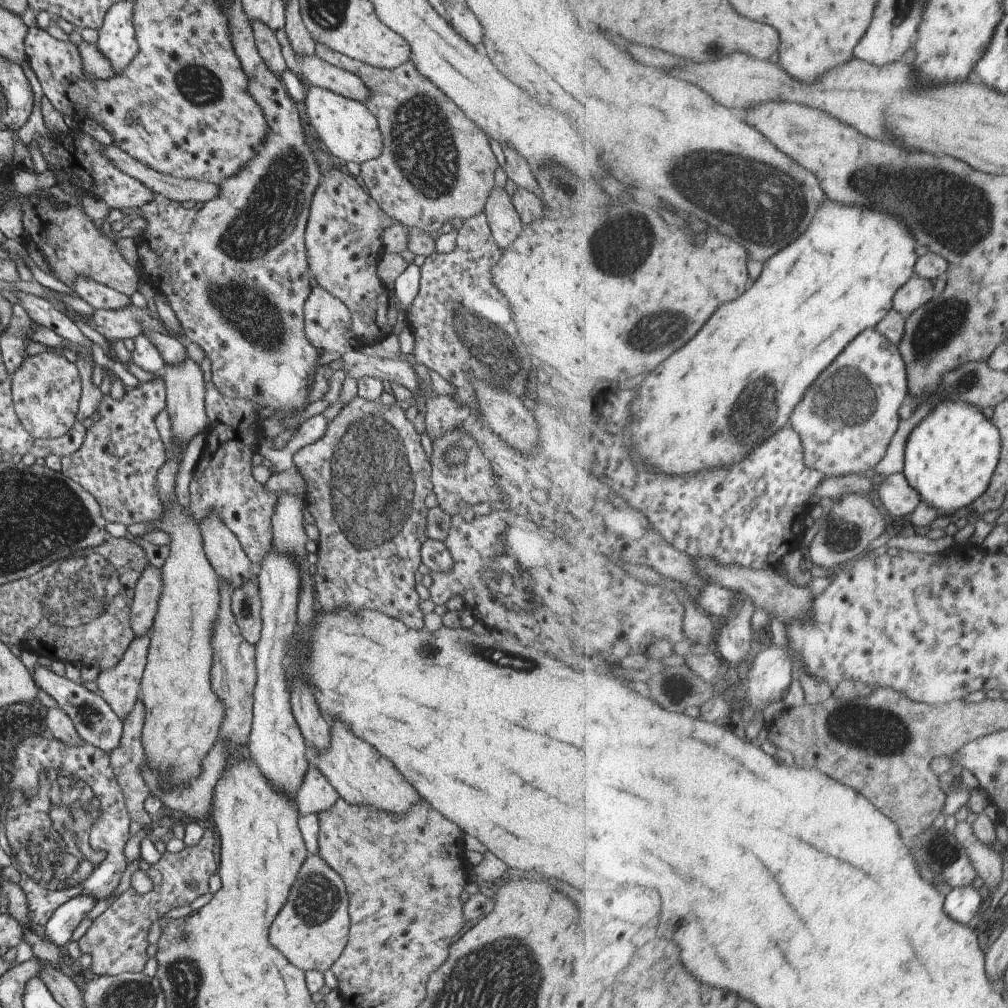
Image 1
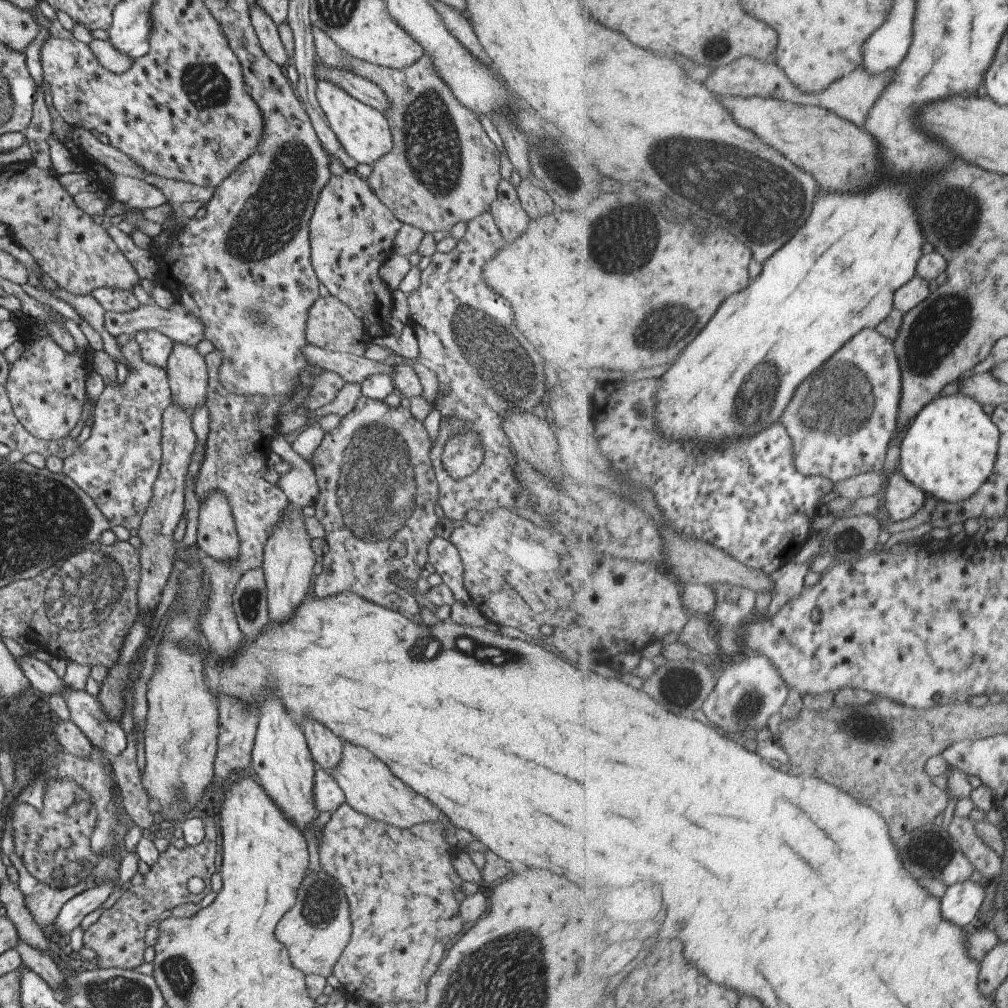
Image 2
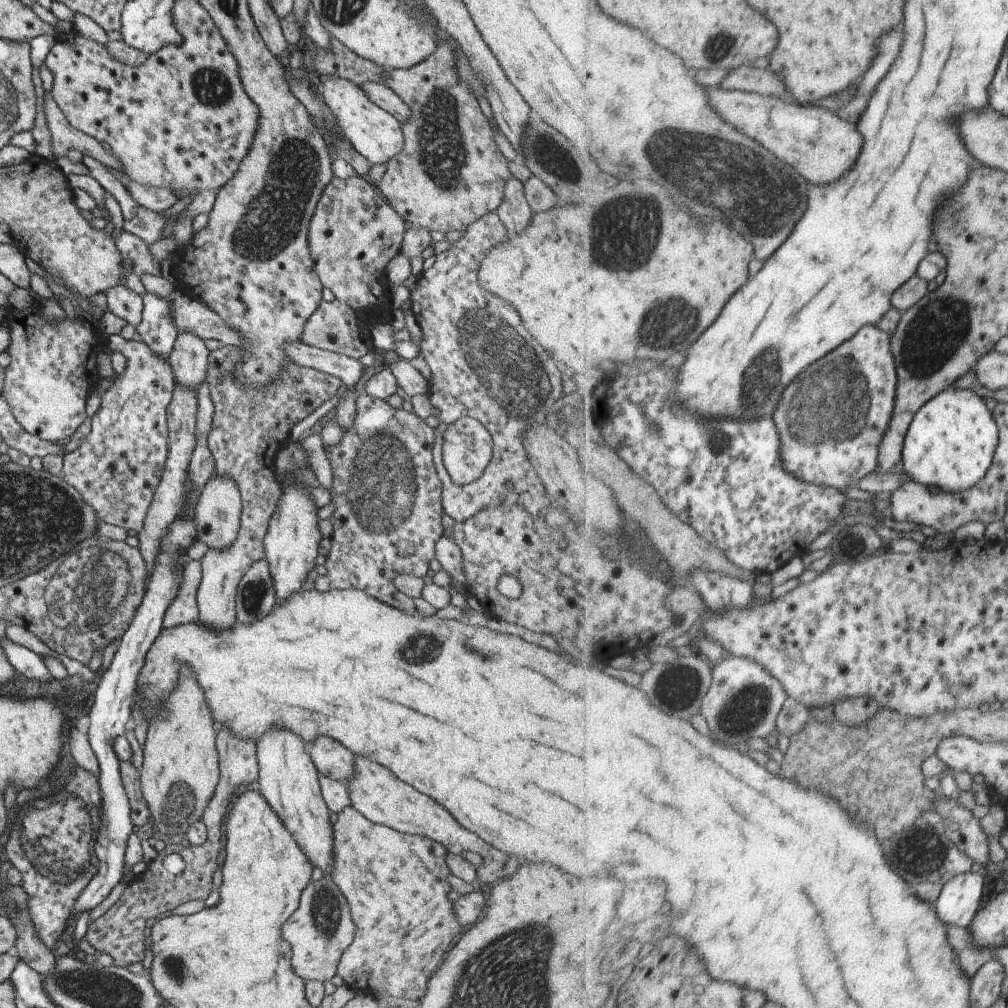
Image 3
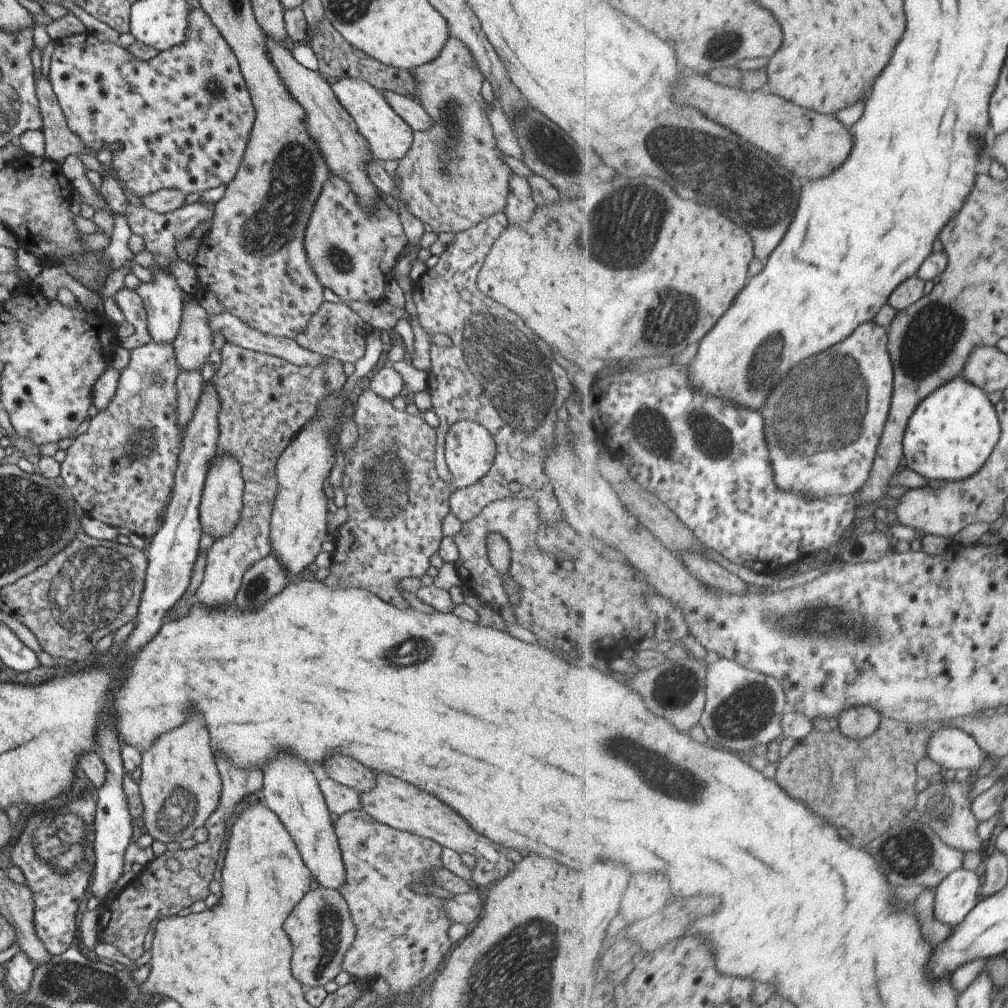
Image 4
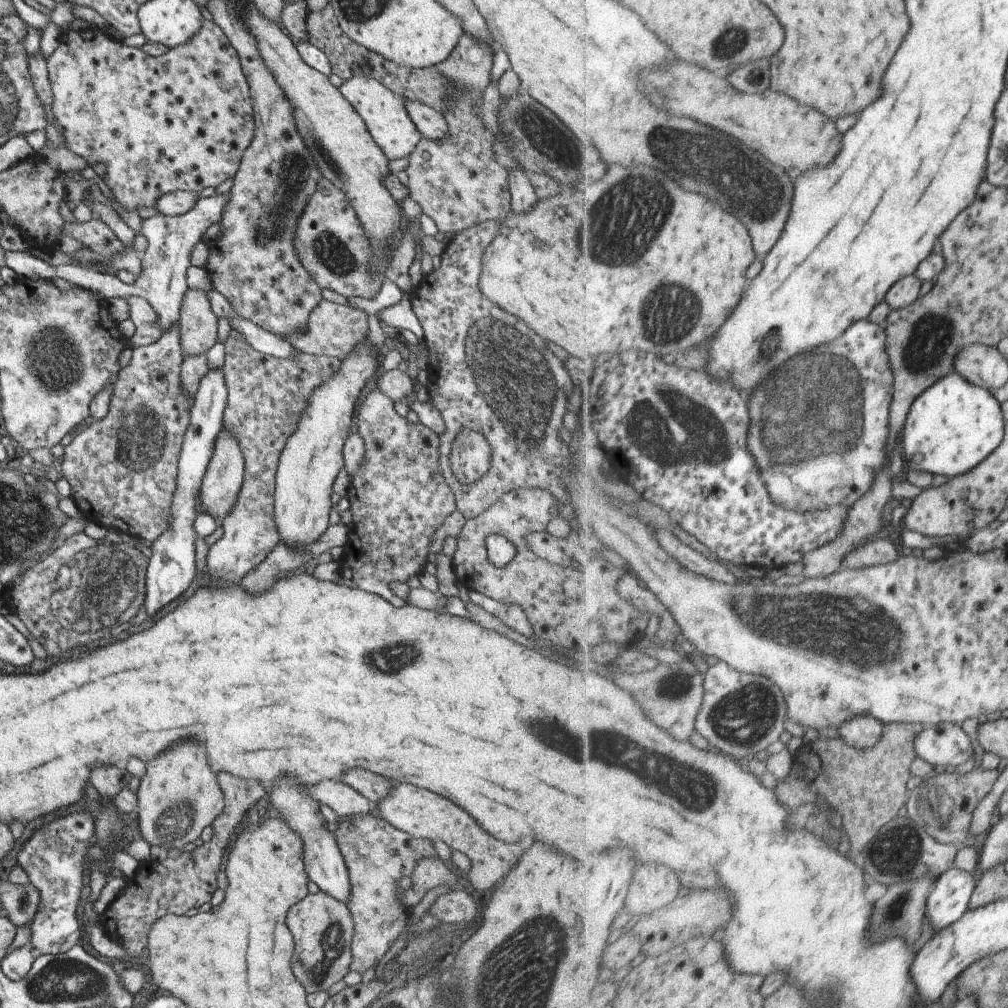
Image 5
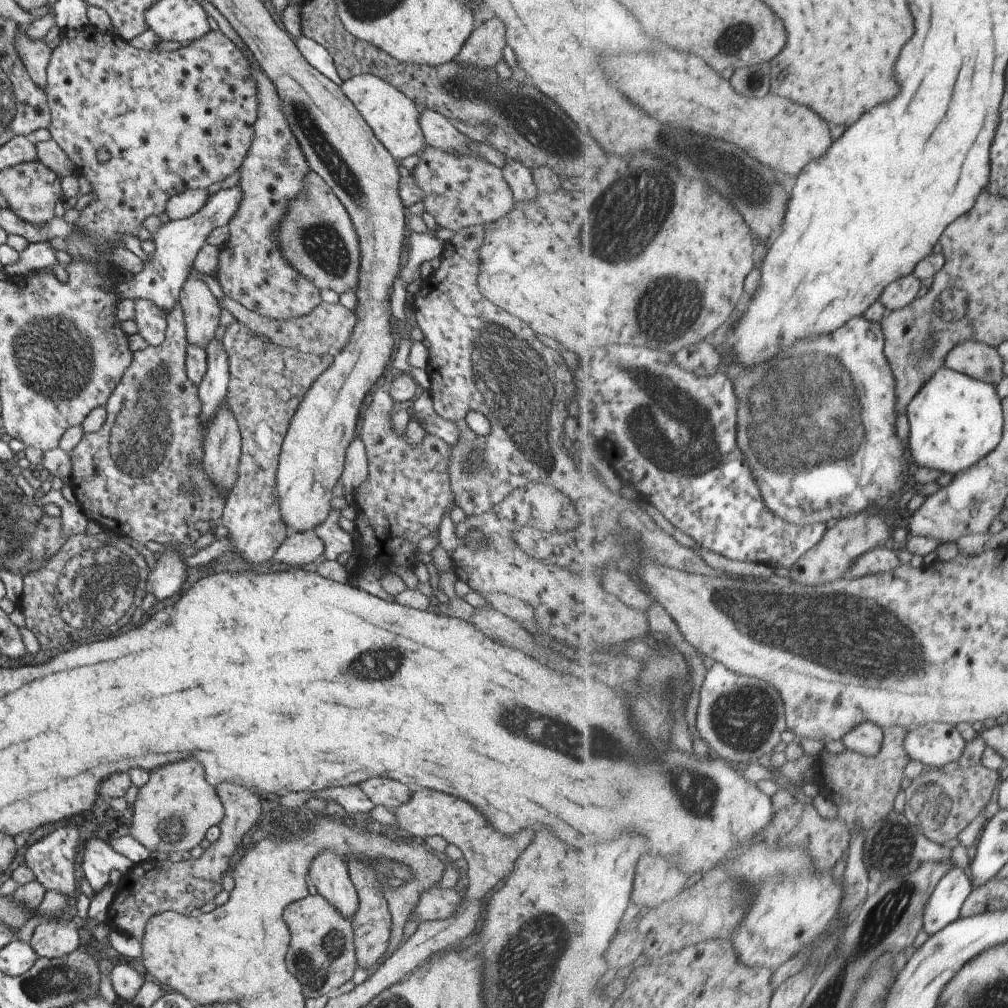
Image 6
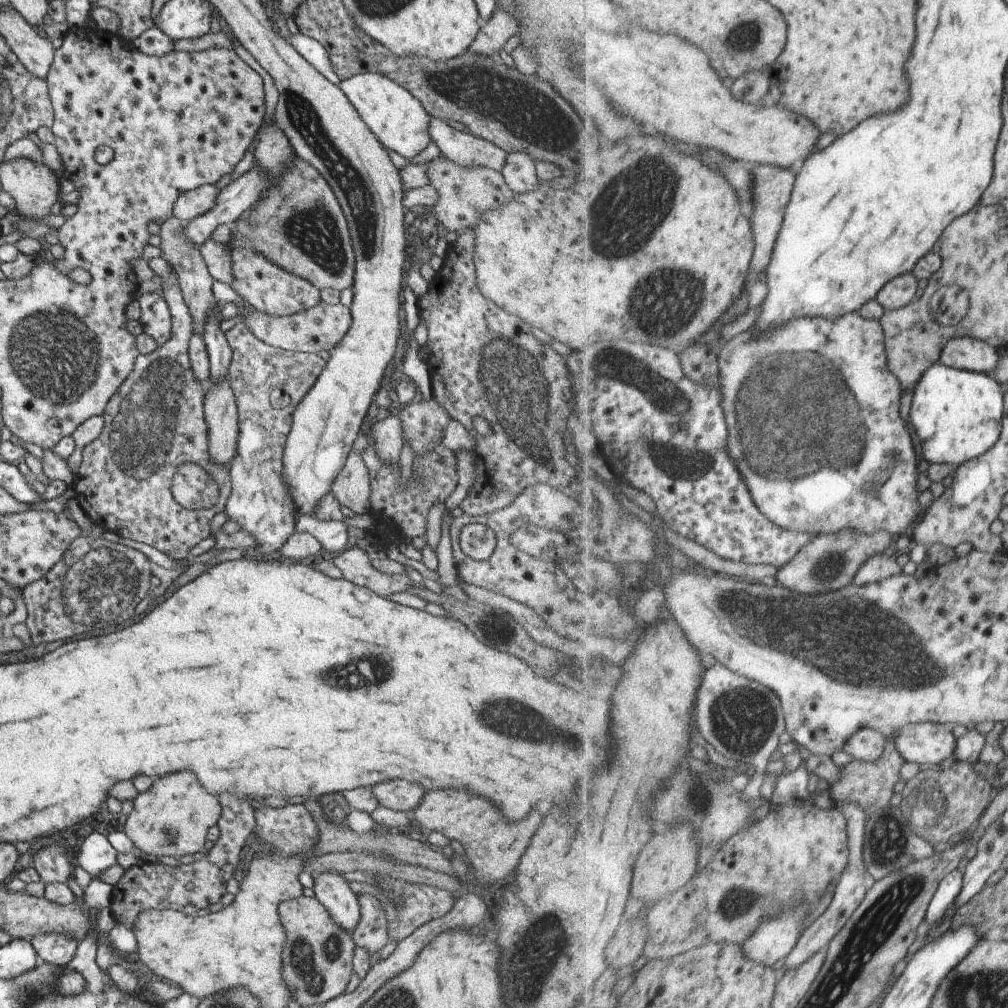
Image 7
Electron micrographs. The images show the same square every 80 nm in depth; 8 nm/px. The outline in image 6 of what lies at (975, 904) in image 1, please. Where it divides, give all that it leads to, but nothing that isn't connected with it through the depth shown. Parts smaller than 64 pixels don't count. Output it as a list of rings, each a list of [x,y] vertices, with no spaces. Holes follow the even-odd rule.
[[[953,867],[931,896],[924,917],[924,931],[935,935],[959,919],[965,900],[973,893],[973,880],[965,870]]]

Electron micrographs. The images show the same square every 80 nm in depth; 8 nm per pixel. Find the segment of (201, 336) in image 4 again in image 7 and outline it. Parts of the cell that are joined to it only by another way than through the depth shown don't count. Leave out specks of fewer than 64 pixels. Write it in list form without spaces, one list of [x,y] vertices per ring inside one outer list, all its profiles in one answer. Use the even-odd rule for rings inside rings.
[[[175,216],[169,217],[160,226],[158,236],[160,238],[160,244],[158,246],[162,259],[172,268],[176,274],[178,285],[192,316],[193,330],[196,335],[202,336],[203,325],[205,319],[213,313],[216,317],[219,317],[219,308],[213,299],[213,293],[211,291],[212,278],[209,276],[209,271],[205,266],[205,261],[200,255],[199,249],[189,240],[184,237],[185,224],[181,222]]]

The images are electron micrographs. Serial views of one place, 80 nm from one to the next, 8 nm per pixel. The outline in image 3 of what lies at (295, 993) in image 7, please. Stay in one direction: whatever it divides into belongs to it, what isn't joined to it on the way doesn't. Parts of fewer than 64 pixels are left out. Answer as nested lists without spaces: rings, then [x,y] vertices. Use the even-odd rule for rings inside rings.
[[[325,876],[310,880],[301,891],[297,910],[281,926],[281,938],[291,946],[292,971],[303,981],[327,982],[336,974],[336,966],[355,932],[348,904],[333,881]]]

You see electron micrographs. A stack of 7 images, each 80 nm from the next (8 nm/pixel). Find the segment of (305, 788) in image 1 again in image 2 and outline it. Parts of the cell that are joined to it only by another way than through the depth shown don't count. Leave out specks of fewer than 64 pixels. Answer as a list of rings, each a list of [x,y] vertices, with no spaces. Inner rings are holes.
[[[313,764],[313,804],[318,813],[333,813],[339,804],[344,804],[344,796],[341,788],[336,784],[333,777],[323,771],[319,764]]]

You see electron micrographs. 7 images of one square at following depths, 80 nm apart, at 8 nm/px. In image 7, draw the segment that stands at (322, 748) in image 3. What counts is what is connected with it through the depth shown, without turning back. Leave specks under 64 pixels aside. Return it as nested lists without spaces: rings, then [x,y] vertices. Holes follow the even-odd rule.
[[[405,780],[377,783],[369,788],[380,806],[407,814],[422,801],[426,793],[419,784],[409,784]]]

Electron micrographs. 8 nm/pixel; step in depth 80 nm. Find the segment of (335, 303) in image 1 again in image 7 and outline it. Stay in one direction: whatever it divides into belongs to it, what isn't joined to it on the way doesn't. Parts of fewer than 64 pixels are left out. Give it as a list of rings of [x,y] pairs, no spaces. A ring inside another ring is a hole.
[[[321,300],[315,306],[303,310],[303,312],[295,312],[289,316],[269,316],[255,310],[247,312],[237,302],[233,303],[238,306],[237,314],[240,312],[248,313],[243,322],[261,342],[284,351],[293,351],[294,353],[330,352],[347,332],[352,319],[350,309],[347,307],[340,303],[330,305]]]

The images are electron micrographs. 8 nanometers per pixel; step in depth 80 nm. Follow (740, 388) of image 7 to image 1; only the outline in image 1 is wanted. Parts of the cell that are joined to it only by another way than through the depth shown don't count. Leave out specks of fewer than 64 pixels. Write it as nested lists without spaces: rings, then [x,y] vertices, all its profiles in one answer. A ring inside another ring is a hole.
[[[869,328],[865,330],[860,336],[857,336],[856,340],[853,340],[853,343],[849,344],[848,348],[845,348],[844,352],[841,352],[840,356],[837,356],[837,360],[819,376],[819,379],[811,388],[809,392],[805,394],[803,402],[800,406],[795,408],[793,416],[790,422],[790,425],[794,430],[797,430],[797,434],[801,436],[801,441],[805,448],[805,464],[809,468],[815,468],[823,472],[826,477],[835,478],[835,476],[848,476],[849,474],[858,475],[859,473],[871,473],[872,469],[885,458],[887,450],[899,430],[901,425],[901,416],[899,416],[899,408],[903,406],[903,402],[907,400],[907,394],[910,393],[909,389],[909,374],[907,373],[907,364],[905,364],[905,358],[903,354],[899,351],[898,346],[895,346],[893,342],[890,342],[887,337],[882,336],[876,328]]]

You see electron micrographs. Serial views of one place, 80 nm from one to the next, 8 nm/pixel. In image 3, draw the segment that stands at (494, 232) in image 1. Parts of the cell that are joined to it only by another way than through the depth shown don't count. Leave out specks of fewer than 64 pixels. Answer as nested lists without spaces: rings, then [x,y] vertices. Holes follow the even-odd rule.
[[[513,176],[505,180],[501,204],[494,211],[508,235],[525,230],[533,213],[525,200],[522,184]]]

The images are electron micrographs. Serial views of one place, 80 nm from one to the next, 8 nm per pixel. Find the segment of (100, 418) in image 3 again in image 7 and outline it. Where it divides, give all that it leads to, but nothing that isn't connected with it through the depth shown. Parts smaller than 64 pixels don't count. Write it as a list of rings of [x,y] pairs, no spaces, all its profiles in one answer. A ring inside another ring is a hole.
[[[161,256],[147,260],[147,265],[160,278],[160,292],[170,312],[170,335],[156,349],[137,355],[133,370],[120,387],[109,397],[103,410],[104,425],[98,437],[82,450],[80,467],[71,486],[74,499],[90,521],[111,537],[123,537],[133,542],[143,542],[163,552],[171,560],[186,559],[189,550],[210,532],[211,519],[224,510],[231,490],[228,467],[212,463],[208,459],[208,426],[204,419],[202,398],[205,387],[195,378],[188,361],[188,342],[193,330],[191,313],[183,300],[176,274]],[[195,463],[203,467],[218,484],[218,501],[208,509],[190,511],[179,506],[170,493],[170,480],[179,464]]]

